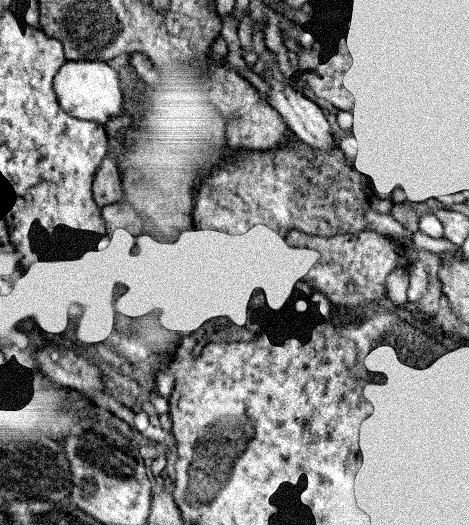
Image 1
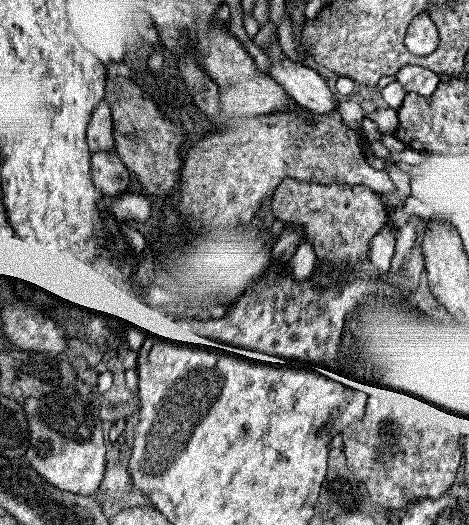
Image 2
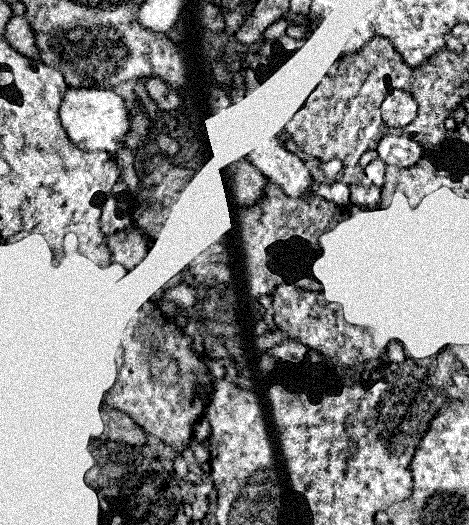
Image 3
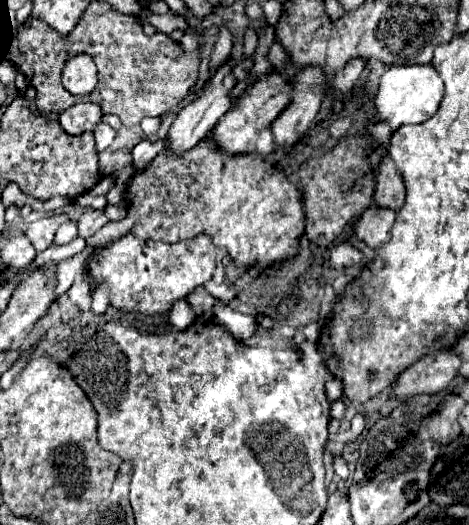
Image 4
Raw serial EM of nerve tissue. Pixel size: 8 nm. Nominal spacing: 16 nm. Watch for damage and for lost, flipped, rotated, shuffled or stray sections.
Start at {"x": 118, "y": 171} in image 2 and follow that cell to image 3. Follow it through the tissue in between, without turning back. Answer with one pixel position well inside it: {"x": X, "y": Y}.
{"x": 129, "y": 249}

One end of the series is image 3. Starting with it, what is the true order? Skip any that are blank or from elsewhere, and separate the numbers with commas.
3, 4, 1, 2

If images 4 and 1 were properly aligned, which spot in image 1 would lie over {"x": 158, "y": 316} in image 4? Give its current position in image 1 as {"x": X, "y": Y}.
{"x": 339, "y": 310}

